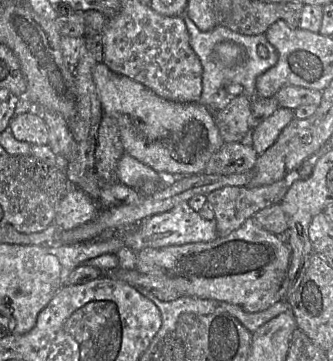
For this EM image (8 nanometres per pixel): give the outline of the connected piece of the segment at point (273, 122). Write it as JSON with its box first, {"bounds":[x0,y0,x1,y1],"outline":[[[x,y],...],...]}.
{"bounds":[251,108,295,155],"outline":[[[278,108],[269,118],[254,123],[251,115],[252,147],[260,155],[272,146],[282,130],[295,119],[294,110]]]}

